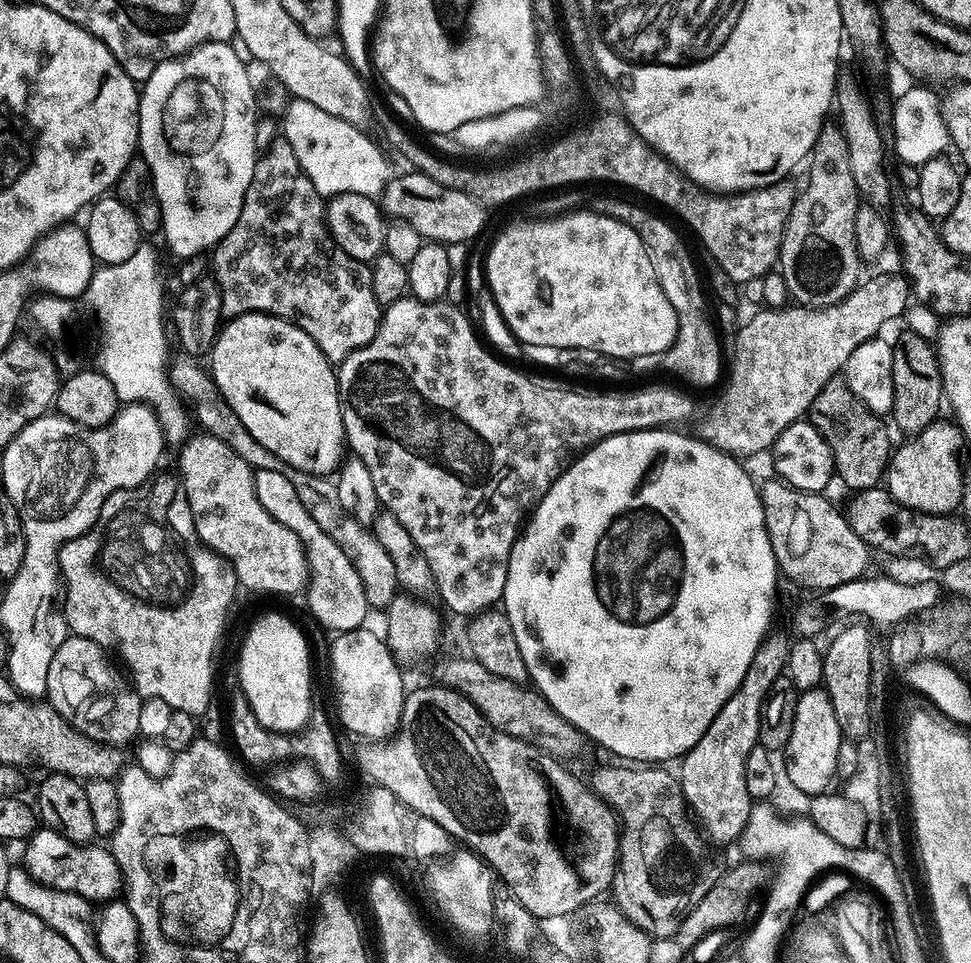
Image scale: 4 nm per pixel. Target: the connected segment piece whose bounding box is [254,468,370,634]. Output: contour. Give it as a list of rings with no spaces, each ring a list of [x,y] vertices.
[[[255,469],[254,490],[258,494],[258,502],[266,506],[266,514],[270,514],[282,526],[286,526],[296,535],[300,545],[304,547],[304,558],[308,563],[308,608],[312,616],[324,628],[329,628],[332,634],[349,632],[361,627],[370,613],[370,605],[366,598],[366,590],[362,586],[362,578],[358,578],[358,570],[346,558],[342,546],[310,518],[310,510],[302,506],[298,498],[298,490],[294,490],[289,480],[274,470]]]

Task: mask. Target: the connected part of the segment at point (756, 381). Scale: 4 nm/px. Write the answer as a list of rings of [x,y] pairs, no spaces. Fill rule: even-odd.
[[[880,272],[877,276],[872,276],[857,284],[855,290],[847,296],[842,302],[831,304],[825,308],[810,308],[807,306],[785,306],[782,308],[765,307],[764,312],[756,312],[740,329],[736,332],[736,345],[732,348],[732,369],[727,369],[726,380],[728,376],[728,385],[724,388],[724,393],[716,400],[716,405],[705,414],[700,420],[699,439],[706,441],[710,446],[714,446],[718,450],[722,450],[728,456],[737,458],[745,458],[744,456],[756,456],[759,452],[767,453],[771,449],[772,443],[778,438],[778,434],[782,434],[782,430],[786,430],[786,426],[790,426],[795,420],[801,419],[807,413],[808,407],[814,402],[814,398],[818,398],[818,394],[826,386],[826,382],[830,382],[843,369],[844,364],[850,358],[850,354],[854,354],[854,350],[858,350],[858,346],[862,346],[862,342],[879,337],[880,332],[884,328],[884,324],[888,324],[891,320],[898,321],[905,315],[905,309],[910,304],[910,281],[904,274],[896,272]]]

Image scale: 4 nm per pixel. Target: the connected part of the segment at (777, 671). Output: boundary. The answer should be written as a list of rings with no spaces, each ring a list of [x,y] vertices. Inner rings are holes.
[[[761,643],[738,690],[734,690],[726,706],[718,710],[706,734],[702,734],[702,738],[698,738],[698,742],[679,761],[678,779],[684,799],[709,837],[739,841],[754,803],[746,790],[746,758],[760,739],[760,715],[768,692],[777,678],[785,675],[787,662],[787,643]]]

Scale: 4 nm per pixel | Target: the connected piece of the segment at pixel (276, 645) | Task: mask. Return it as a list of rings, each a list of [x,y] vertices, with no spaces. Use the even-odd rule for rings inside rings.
[[[268,612],[265,616],[258,617],[249,626],[248,633],[245,634],[244,641],[240,644],[240,680],[238,680],[238,686],[244,691],[244,696],[248,699],[248,705],[256,721],[262,726],[266,726],[269,732],[291,732],[296,734],[311,721],[314,709],[312,709],[312,664],[308,661],[308,640],[300,633],[299,626],[290,617],[283,616],[280,612]]]

